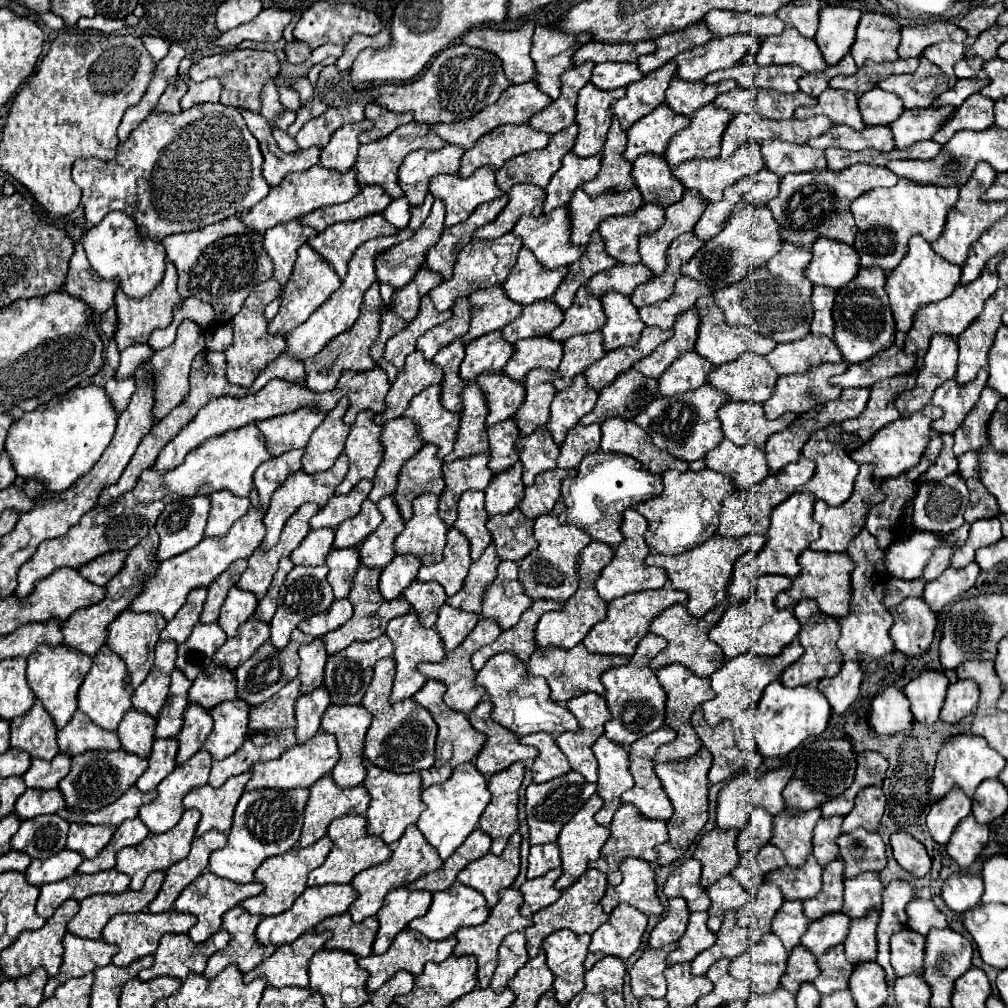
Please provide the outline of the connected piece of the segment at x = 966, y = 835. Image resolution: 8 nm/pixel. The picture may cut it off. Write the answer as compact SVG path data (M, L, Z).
M970 814L954 828L952 838L946 844L946 852L960 868L968 868L976 862L978 854L988 844L988 832L988 826L978 824Z

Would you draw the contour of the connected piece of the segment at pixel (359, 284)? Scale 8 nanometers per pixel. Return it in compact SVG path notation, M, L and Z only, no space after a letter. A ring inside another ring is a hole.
M406 228L406 230L400 230L400 232L394 234L394 236L368 240L368 242L364 242L360 248L356 248L352 260L348 262L348 276L342 280L340 288L338 288L304 324L296 326L292 332L286 334L286 354L288 354L288 356L294 356L296 360L306 362L308 358L314 358L314 356L320 352L320 348L324 348L332 338L336 338L338 334L342 334L344 330L348 330L348 328L356 322L356 318L358 318L358 314L360 314L360 304L362 304L364 292L366 292L366 290L372 286L372 282L376 280L376 276L374 276L374 258L376 258L376 254L388 250L390 246L394 246L394 244L398 244L398 242L408 240L412 234L414 234L414 232Z

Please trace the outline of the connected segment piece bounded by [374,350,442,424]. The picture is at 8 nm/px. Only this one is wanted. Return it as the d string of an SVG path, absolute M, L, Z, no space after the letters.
M412 352L406 358L404 370L396 376L392 388L388 390L388 396L384 398L386 412L380 412L374 416L374 424L384 424L388 420L400 418L404 410L408 408L408 402L420 394L424 388L432 384L442 382L442 368L434 362L424 360L422 352Z

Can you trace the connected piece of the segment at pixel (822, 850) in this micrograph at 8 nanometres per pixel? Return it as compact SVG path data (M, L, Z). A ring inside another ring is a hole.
M820 818L814 828L814 856L820 866L828 866L832 860L838 858L838 844L836 838L842 834L842 822L844 818Z

